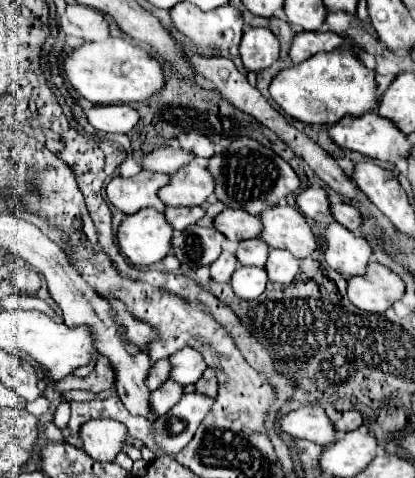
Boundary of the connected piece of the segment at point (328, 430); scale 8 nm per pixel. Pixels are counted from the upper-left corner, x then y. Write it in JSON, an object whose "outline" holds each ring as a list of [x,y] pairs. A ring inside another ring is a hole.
{"outline":[[[305,405],[283,415],[279,419],[279,427],[295,439],[307,439],[321,447],[329,445],[329,441],[335,441],[333,423],[319,405]]]}

